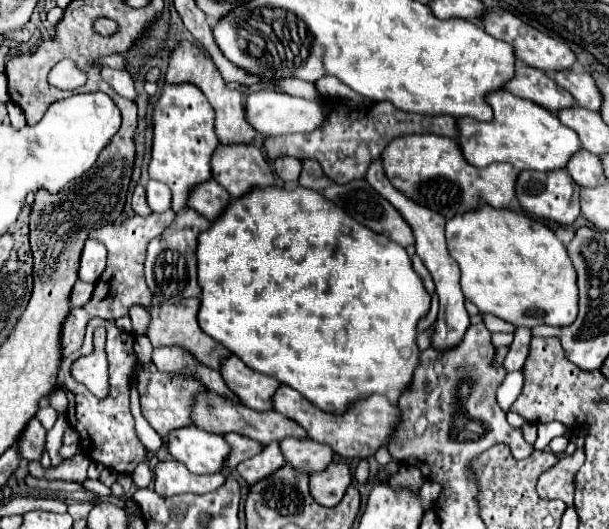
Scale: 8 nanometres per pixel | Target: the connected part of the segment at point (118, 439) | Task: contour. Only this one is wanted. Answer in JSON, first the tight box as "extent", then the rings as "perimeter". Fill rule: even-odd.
{"extent":[58,317,146,473],"perimeter":[[[94,317],[88,321],[86,327],[86,337],[84,343],[80,347],[80,351],[76,351],[74,355],[66,357],[58,369],[58,387],[66,393],[68,397],[68,421],[70,425],[78,431],[80,435],[80,449],[86,457],[90,457],[90,461],[102,463],[104,467],[116,471],[116,473],[132,473],[144,459],[146,459],[146,449],[144,445],[138,441],[136,431],[134,431],[134,417],[130,413],[130,401],[128,401],[128,375],[132,371],[132,367],[136,365],[136,355],[134,355],[134,337],[126,331],[120,331],[112,321]],[[96,327],[106,327],[108,331],[108,341],[106,341],[106,357],[108,357],[108,397],[98,399],[96,395],[92,395],[82,383],[76,383],[70,377],[70,365],[82,357],[82,355],[90,355],[94,353],[92,347],[92,331]],[[72,403],[74,403],[74,417],[72,417]]]}

